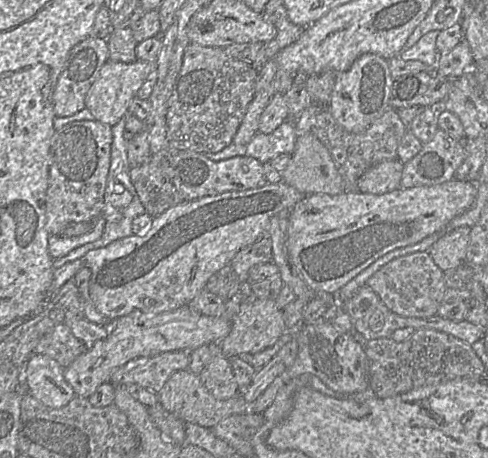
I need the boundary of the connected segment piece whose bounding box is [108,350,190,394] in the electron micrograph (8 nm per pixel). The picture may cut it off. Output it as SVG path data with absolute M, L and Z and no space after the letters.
M169 351L130 360L111 373L108 383L114 386L134 383L158 394L174 372L188 369L189 352Z

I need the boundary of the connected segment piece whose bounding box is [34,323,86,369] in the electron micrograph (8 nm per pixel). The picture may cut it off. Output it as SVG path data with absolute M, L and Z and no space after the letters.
M60 323L41 338L34 353L49 356L65 369L85 350L85 346L72 334L68 325Z

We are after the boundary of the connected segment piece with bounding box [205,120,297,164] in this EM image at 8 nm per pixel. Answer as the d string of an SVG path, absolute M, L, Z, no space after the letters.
M285 120L270 134L257 132L246 145L231 144L217 153L207 153L205 155L211 160L223 157L227 159L232 156L248 156L264 164L281 153L292 155L296 141L297 131L293 121Z

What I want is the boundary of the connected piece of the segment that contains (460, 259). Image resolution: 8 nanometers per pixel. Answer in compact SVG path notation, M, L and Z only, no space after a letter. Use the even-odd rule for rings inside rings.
M462 226L439 238L428 252L435 264L443 271L465 263L465 255L471 228Z

